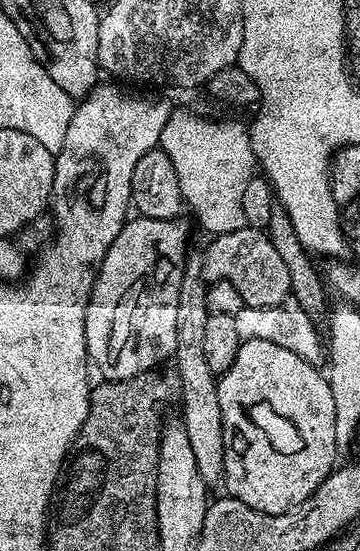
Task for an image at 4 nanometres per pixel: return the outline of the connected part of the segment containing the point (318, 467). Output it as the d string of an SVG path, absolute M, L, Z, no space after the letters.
M246 339L231 369L218 378L225 450L223 487L259 513L278 515L306 503L338 462L335 397L328 378L313 366L283 345Z

